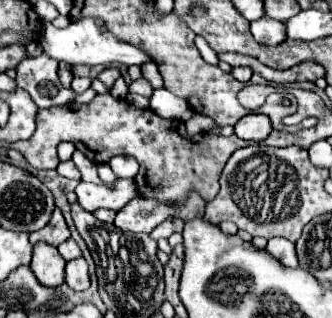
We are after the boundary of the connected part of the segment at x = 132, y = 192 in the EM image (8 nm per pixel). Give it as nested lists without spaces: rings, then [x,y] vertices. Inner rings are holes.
[[[116,179],[116,183],[112,187],[108,187],[104,183],[96,185],[96,183],[80,181],[76,187],[76,195],[78,195],[80,205],[86,211],[96,211],[100,207],[118,211],[130,199],[134,199],[138,193],[136,193],[136,183],[132,179]]]

